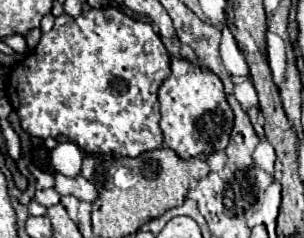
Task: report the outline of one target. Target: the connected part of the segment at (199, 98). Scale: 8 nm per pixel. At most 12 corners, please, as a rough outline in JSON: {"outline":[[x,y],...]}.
{"outline":[[186,58],[160,86],[164,146],[188,160],[228,146],[222,82]]}

